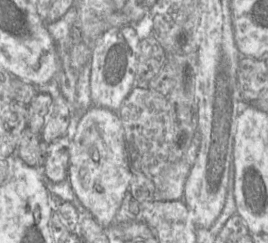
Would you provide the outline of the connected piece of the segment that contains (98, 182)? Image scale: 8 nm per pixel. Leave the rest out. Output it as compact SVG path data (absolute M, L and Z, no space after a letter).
M91 106L78 121L70 142L67 179L79 202L102 227L115 223L115 215L129 189L132 171L119 113Z

